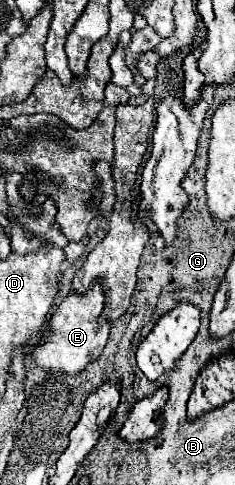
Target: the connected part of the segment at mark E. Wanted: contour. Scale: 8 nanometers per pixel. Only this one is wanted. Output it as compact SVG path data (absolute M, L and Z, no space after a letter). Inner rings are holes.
M93 285L85 295L71 293L49 319L49 331L45 333L45 341L39 343L33 351L35 365L45 371L58 370L67 375L81 373L91 361L95 361L101 355L107 343L109 323L99 321L101 311L103 311L101 285Z

